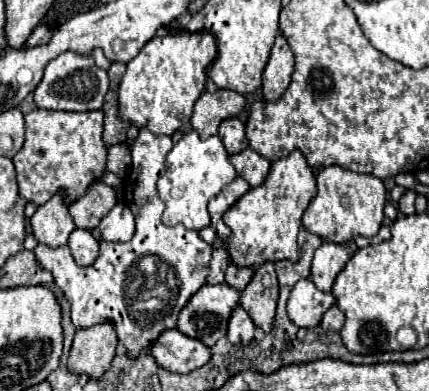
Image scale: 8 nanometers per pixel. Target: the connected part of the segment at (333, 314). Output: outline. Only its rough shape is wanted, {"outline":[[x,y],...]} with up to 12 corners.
{"outline":[[338,306],[324,314],[320,326],[340,332],[346,320]]}

